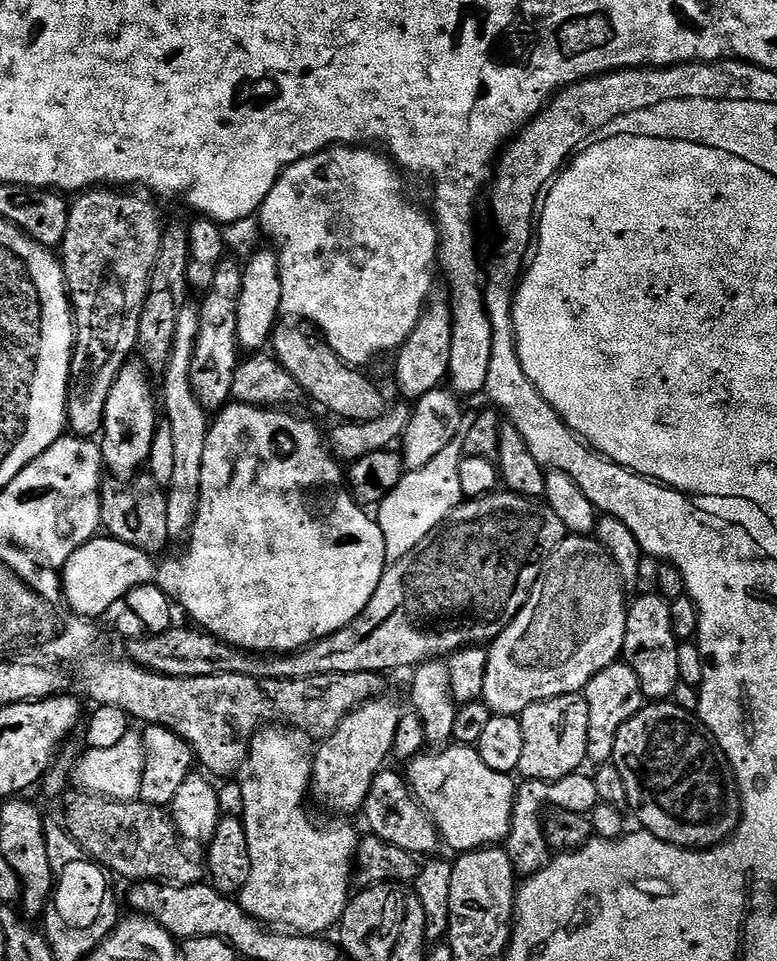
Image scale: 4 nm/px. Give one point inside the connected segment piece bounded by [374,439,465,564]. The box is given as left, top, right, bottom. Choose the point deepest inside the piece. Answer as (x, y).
(423, 499)

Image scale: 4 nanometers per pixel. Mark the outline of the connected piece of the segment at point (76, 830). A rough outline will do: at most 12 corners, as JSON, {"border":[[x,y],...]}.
{"border":[[63,797],[82,850],[128,882],[201,879],[161,805]]}

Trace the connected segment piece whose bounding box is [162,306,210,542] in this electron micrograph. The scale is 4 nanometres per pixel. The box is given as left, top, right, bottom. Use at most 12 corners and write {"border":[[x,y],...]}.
{"border":[[181,307],[162,374],[174,433],[169,541],[187,541],[200,501],[209,415],[190,386],[199,311]]}

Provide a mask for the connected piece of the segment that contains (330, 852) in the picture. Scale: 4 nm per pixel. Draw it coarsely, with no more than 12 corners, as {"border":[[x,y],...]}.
{"border":[[252,737],[238,773],[246,914],[296,934],[340,923],[358,835],[304,805],[314,744]]}

